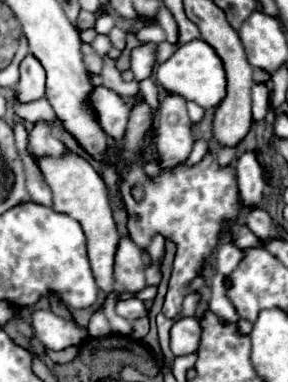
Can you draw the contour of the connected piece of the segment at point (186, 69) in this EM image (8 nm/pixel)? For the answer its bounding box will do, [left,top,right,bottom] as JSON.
[155,39,225,109]

